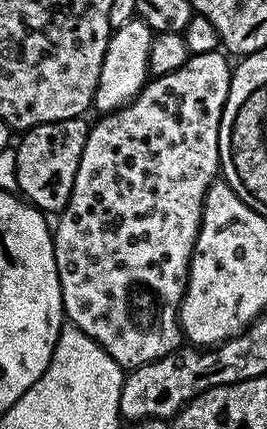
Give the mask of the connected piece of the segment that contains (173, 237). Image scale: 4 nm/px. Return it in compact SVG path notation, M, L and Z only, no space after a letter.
M216 50L209 54L201 54L200 56L188 55L185 66L181 66L178 70L173 70L173 74L165 74L164 76L156 76L148 79L142 90L136 94L134 100L129 101L125 107L118 108L116 112L108 112L100 115L98 117L99 121L97 121L96 124L92 123L90 127L88 127L85 150L81 150L81 166L77 166L77 182L73 182L73 194L69 194L69 202L63 207L62 212L58 213L57 220L59 220L59 225L56 223L53 228L55 261L57 262L57 274L59 275L59 281L61 282L61 298L63 299L64 317L66 317L74 327L80 328L85 334L89 334L89 338L93 338L93 342L100 344L105 350L105 354L109 354L109 358L113 358L113 362L120 364L124 370L140 368L142 364L148 364L154 360L160 360L161 358L170 356L180 347L180 345L178 346L178 344L181 344L181 333L179 331L179 304L183 300L183 295L187 289L187 275L191 269L191 255L195 249L197 234L199 233L199 227L203 221L203 203L205 202L205 194L209 190L209 186L215 183L221 172L219 167L219 123L221 122L221 114L225 110L225 98L229 94L232 71L232 61L228 59L222 51Z

